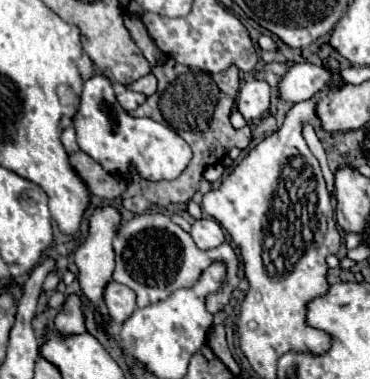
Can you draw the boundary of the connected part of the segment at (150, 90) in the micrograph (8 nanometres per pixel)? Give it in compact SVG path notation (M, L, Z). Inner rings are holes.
M147 74L145 78L139 78L137 82L133 82L131 86L127 86L129 90L135 90L135 92L143 92L147 96L155 94L157 92L157 78L153 74Z

